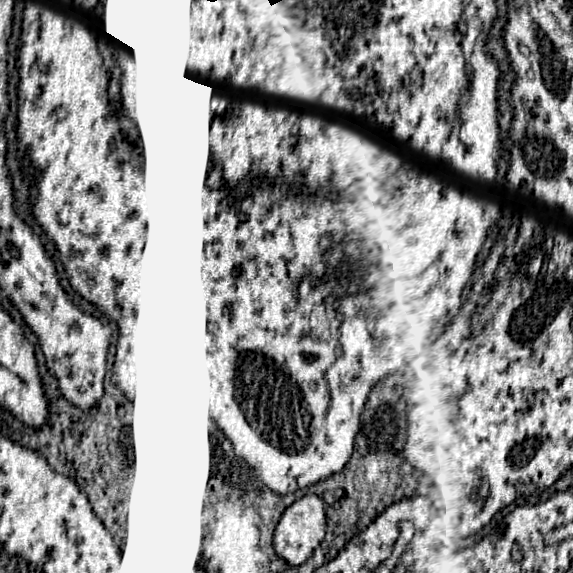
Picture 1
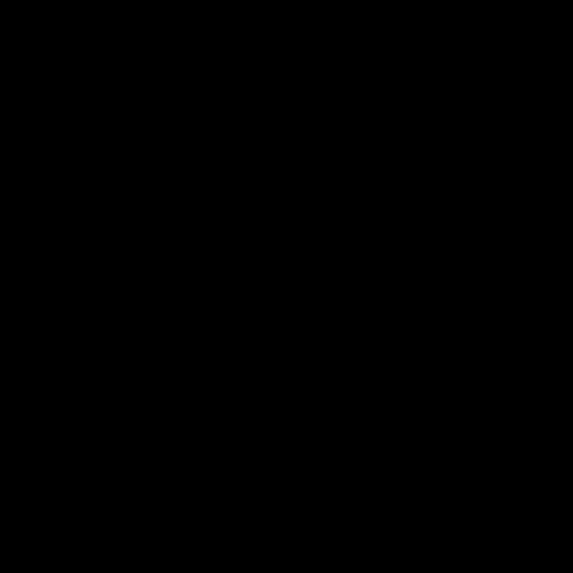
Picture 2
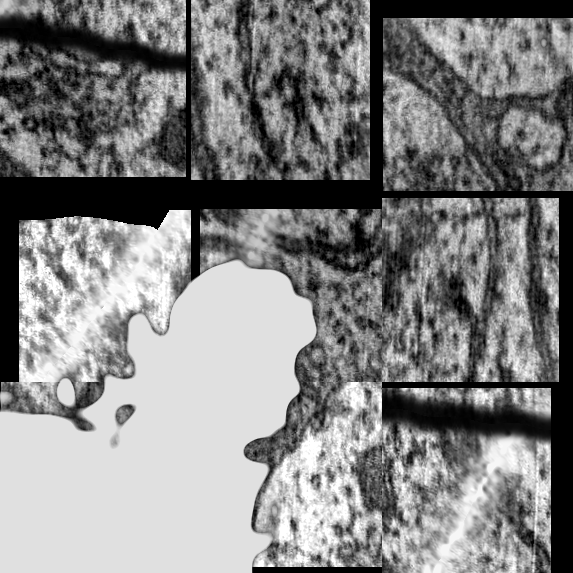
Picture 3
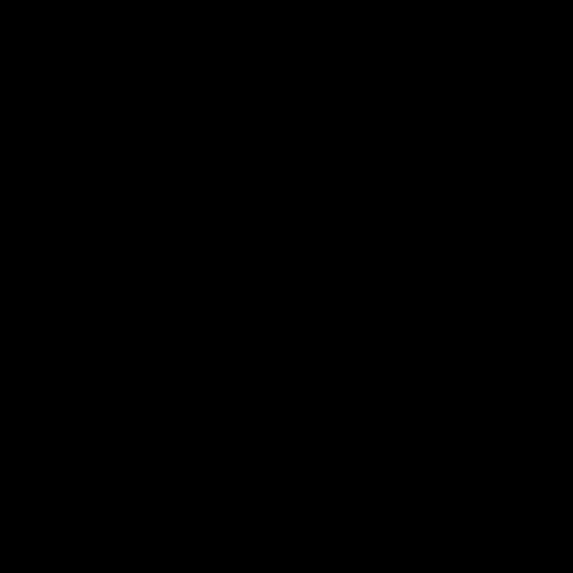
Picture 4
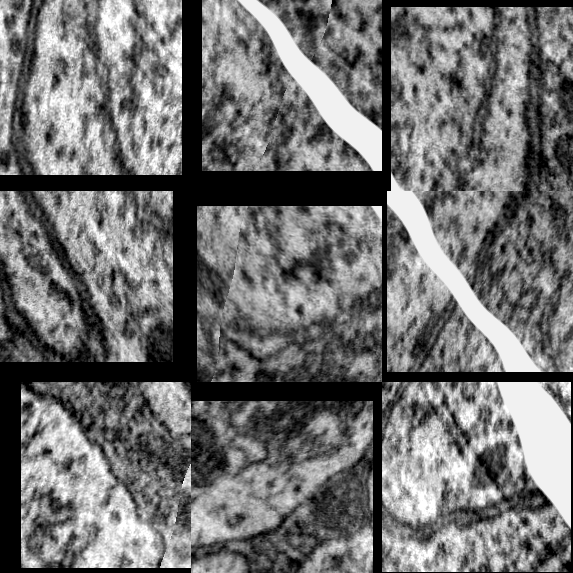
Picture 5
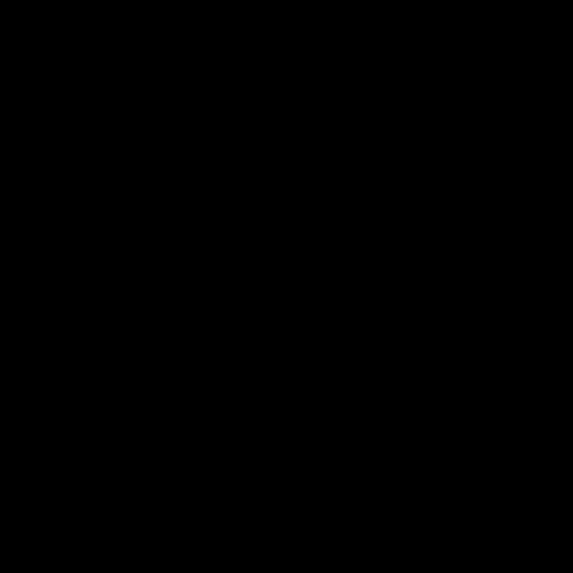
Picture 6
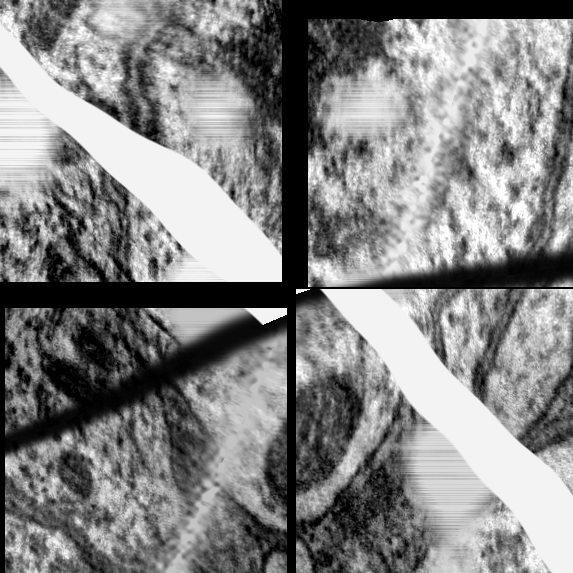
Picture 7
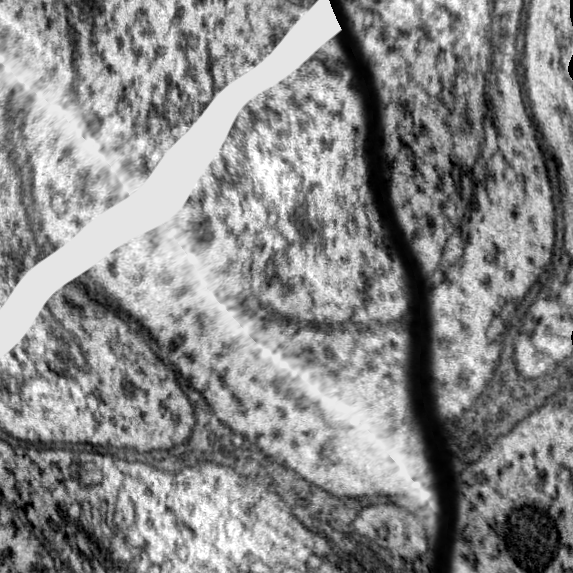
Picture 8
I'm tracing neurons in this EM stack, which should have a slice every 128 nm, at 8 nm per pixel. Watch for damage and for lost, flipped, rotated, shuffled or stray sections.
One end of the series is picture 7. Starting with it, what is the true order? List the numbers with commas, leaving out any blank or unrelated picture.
7, 1, 5, 3, 8

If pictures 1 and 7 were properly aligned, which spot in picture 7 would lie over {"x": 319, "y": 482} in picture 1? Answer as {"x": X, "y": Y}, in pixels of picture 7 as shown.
{"x": 272, "y": 523}

